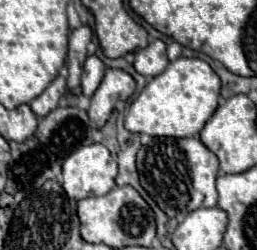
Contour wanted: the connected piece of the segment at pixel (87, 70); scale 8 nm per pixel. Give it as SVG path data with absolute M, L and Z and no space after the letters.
M88 56L86 58L84 68L82 68L82 82L80 82L84 96L92 96L96 92L100 80L104 76L104 70L106 68L104 68L104 64L98 56Z

